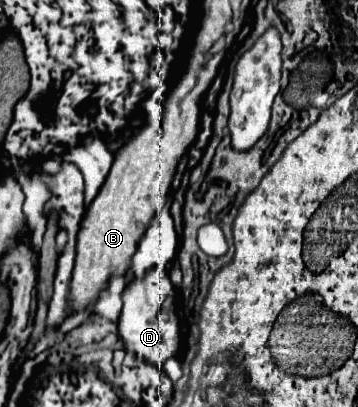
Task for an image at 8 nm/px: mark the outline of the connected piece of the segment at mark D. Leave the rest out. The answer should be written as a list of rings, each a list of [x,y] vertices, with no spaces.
[[[152,268],[146,272],[142,280],[134,280],[128,284],[128,288],[122,294],[122,314],[118,320],[118,336],[124,342],[124,348],[132,352],[136,358],[154,364],[158,370],[166,368],[166,360],[174,358],[178,354],[180,346],[180,328],[178,322],[170,322],[162,316],[166,300],[174,298],[174,286],[170,284],[170,278],[166,272],[160,272],[160,268]]]

